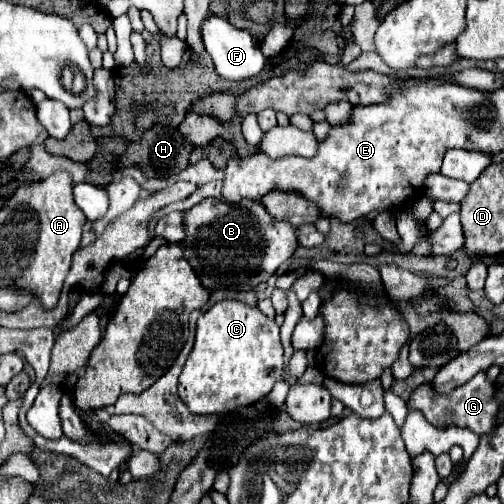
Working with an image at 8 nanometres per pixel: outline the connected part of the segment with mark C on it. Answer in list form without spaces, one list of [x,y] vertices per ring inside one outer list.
[[[220,300],[196,322],[196,342],[184,364],[178,394],[196,414],[222,414],[262,400],[280,380],[284,368],[280,328],[256,306]]]

